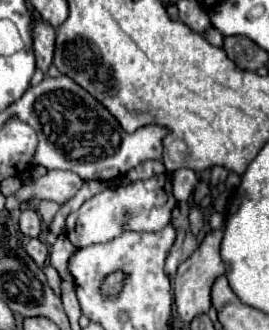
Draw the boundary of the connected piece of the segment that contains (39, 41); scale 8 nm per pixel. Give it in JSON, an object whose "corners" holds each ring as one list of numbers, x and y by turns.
{"corners":[[38,21,34,25,34,55,36,55,36,67,42,69,44,73,48,71,54,59,54,41,56,41,54,27,46,21]]}

